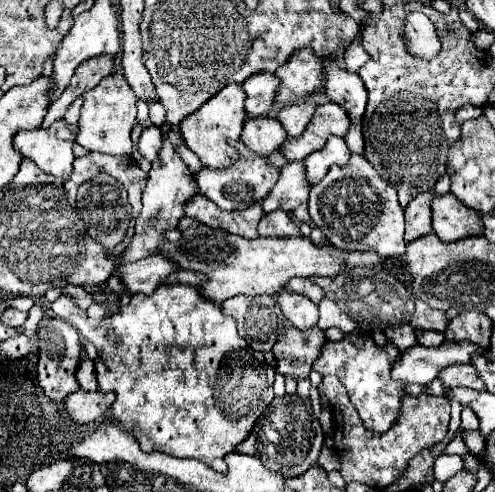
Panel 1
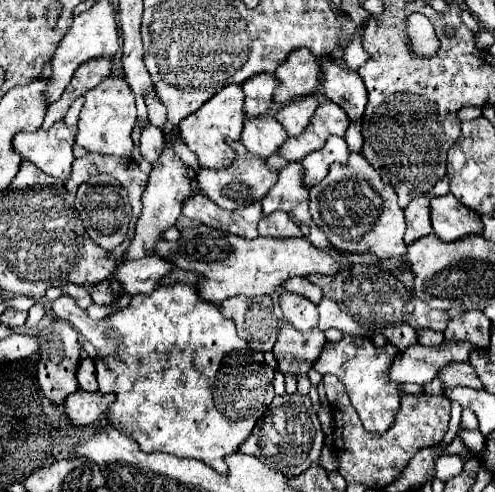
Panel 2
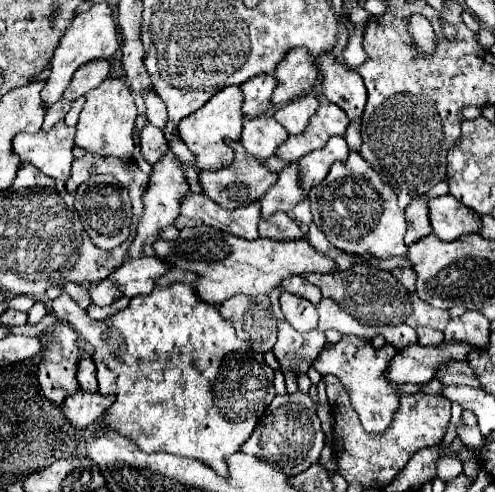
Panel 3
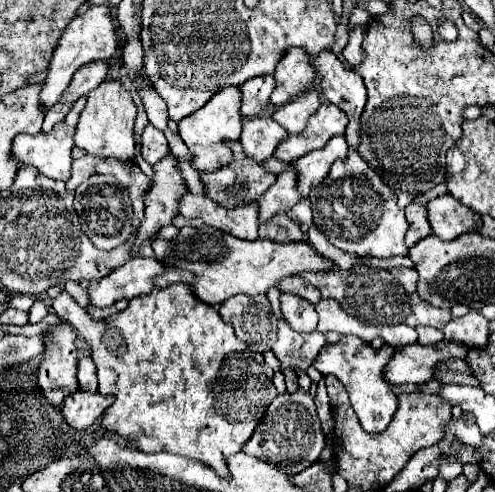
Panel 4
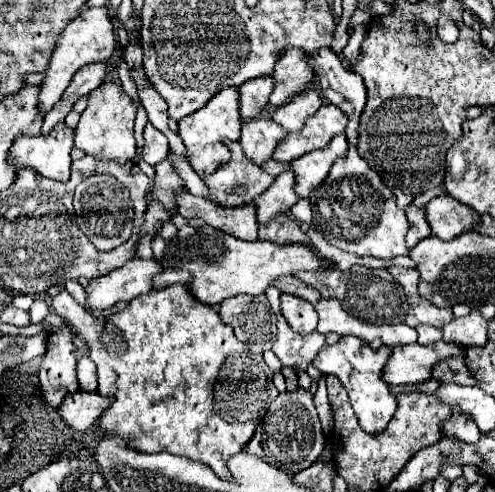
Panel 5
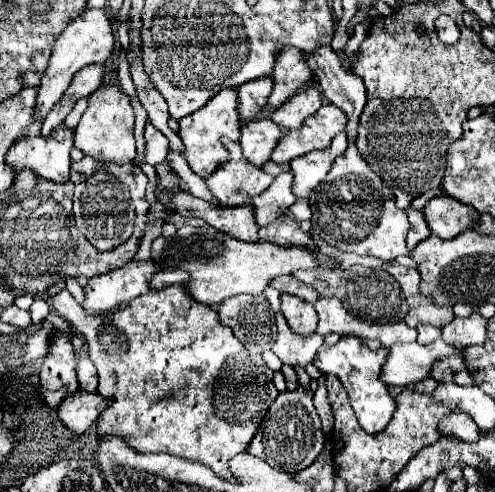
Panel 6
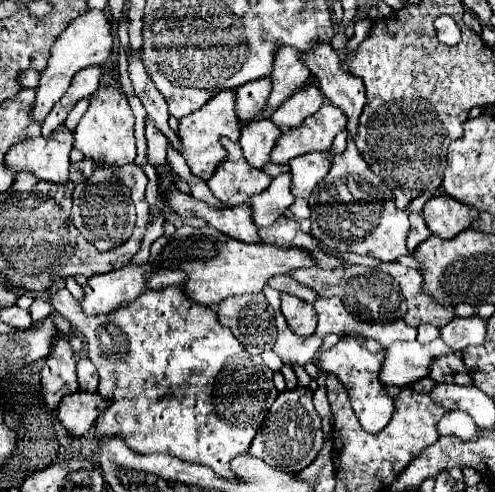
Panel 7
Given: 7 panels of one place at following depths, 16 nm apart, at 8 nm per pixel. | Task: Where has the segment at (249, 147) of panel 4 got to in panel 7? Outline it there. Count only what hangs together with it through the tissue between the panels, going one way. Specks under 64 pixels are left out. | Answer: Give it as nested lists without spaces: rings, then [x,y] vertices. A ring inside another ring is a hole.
[[[256,120],[242,128],[240,146],[244,156],[252,168],[262,168],[270,162],[270,152],[274,148],[274,140],[280,138],[280,128],[272,124],[272,120]]]

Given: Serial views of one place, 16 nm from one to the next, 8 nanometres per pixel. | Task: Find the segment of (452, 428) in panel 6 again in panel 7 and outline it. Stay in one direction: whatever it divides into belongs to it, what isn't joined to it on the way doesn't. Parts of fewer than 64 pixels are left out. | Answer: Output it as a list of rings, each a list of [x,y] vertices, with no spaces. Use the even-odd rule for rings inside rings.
[[[448,412],[448,414],[444,414],[436,428],[438,428],[440,436],[458,436],[462,440],[470,440],[472,436],[476,436],[476,424],[464,412]]]

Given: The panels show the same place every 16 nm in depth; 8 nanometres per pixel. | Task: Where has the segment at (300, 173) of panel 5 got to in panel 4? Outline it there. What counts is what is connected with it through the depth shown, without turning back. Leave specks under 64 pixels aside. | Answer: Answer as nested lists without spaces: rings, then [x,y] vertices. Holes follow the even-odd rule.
[[[334,136],[326,148],[320,150],[312,150],[308,152],[308,156],[302,156],[300,160],[294,160],[292,166],[296,168],[298,174],[298,192],[302,198],[308,198],[308,192],[312,188],[316,188],[316,184],[320,184],[330,166],[334,164],[334,160],[338,158],[346,158],[348,152],[348,144],[344,136]]]

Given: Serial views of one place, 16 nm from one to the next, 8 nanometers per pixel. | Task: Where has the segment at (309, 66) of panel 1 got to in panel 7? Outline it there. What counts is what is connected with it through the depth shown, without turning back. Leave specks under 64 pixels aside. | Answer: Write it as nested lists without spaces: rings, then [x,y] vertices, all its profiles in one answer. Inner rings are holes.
[[[280,46],[274,52],[274,70],[270,74],[272,92],[266,100],[266,106],[278,108],[284,100],[304,88],[310,80],[308,66],[300,60],[300,52],[292,46]]]

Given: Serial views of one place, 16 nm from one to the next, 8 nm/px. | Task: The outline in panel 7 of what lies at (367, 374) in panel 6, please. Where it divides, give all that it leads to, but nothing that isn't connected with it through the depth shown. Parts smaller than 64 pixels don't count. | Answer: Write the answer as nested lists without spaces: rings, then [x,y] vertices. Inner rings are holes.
[[[342,336],[334,348],[322,352],[320,356],[320,368],[324,372],[332,372],[334,376],[338,376],[346,386],[350,394],[350,404],[366,432],[380,432],[390,422],[390,416],[394,412],[394,400],[386,394],[384,384],[380,384],[378,380],[382,362],[384,362],[384,350],[380,350],[378,354],[372,354],[364,344],[360,344],[352,336]]]

